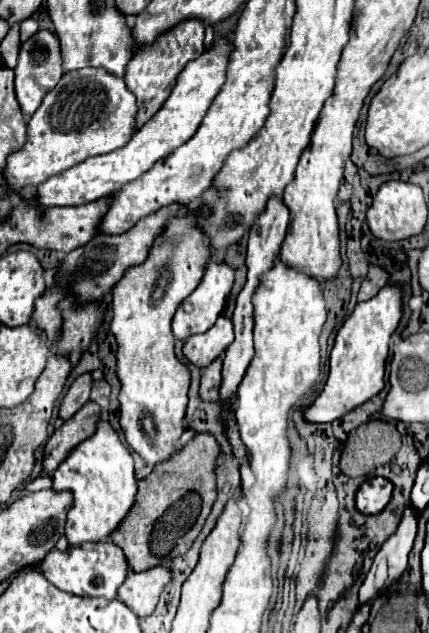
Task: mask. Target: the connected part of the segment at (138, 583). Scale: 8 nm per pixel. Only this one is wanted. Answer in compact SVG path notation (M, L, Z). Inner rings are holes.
M164 565L130 573L118 589L118 599L128 605L138 617L148 617L158 603L162 589L170 583L170 571Z

